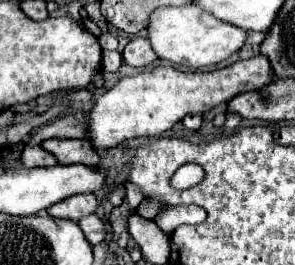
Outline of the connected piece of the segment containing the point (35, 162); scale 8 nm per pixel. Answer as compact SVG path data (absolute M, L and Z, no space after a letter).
M25 146L21 160L25 166L55 166L57 164L55 156L45 152L41 146Z

